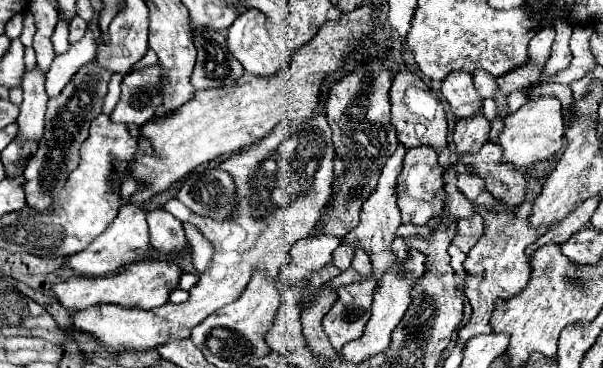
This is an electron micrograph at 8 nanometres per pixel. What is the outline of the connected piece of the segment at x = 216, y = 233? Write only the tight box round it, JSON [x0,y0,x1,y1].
[73,114,341,351]

